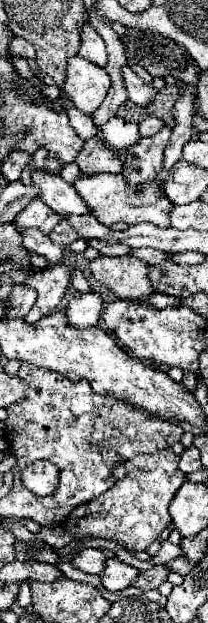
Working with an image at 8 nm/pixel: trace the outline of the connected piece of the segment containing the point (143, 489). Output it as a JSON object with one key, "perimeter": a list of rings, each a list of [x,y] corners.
{"perimeter":[[[171,449],[151,455],[135,455],[131,463],[125,465],[129,471],[125,479],[119,479],[107,493],[99,495],[97,499],[73,509],[61,521],[61,525],[73,533],[75,541],[91,535],[125,543],[133,551],[145,551],[171,525],[169,503],[185,481],[185,475],[177,465],[179,457]]]}

